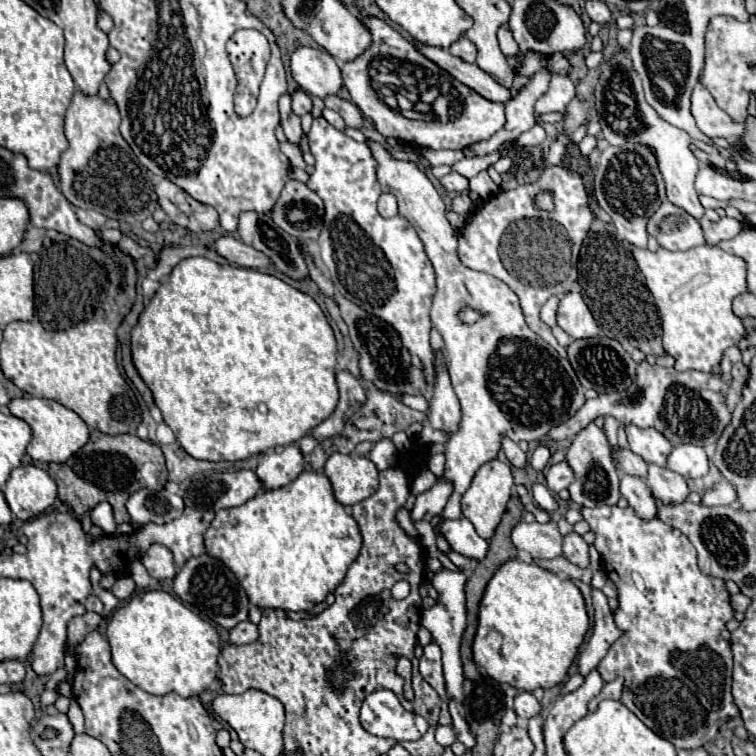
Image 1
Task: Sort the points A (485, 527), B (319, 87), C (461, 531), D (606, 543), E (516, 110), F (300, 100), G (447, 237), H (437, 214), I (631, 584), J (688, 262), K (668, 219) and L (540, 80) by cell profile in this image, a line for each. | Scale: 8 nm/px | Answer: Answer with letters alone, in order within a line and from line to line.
A
B
C
D I
E L
F
G H
J
K

